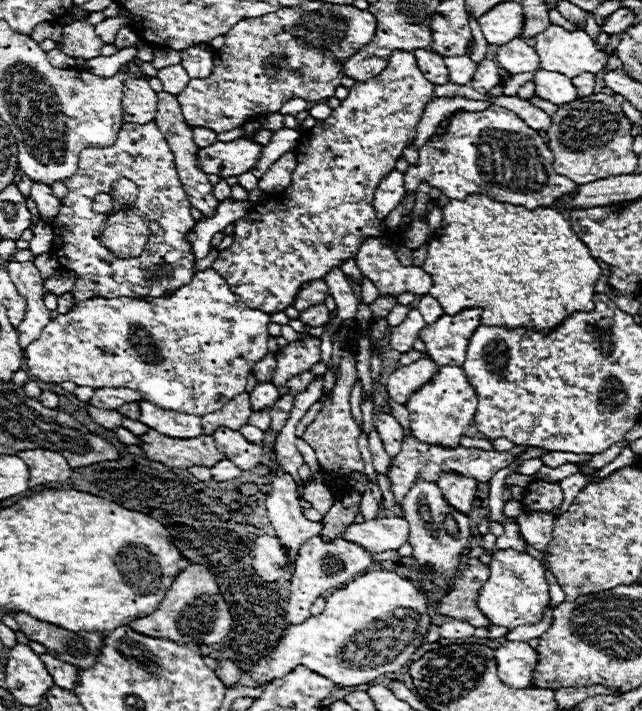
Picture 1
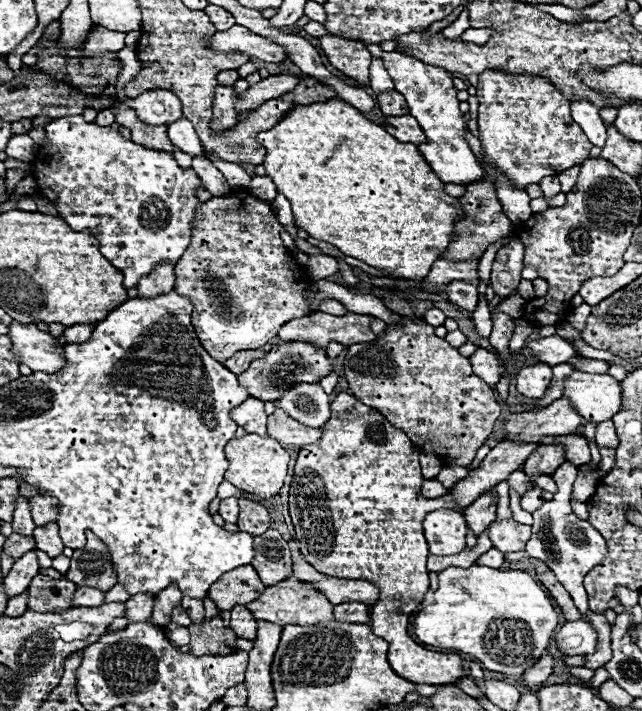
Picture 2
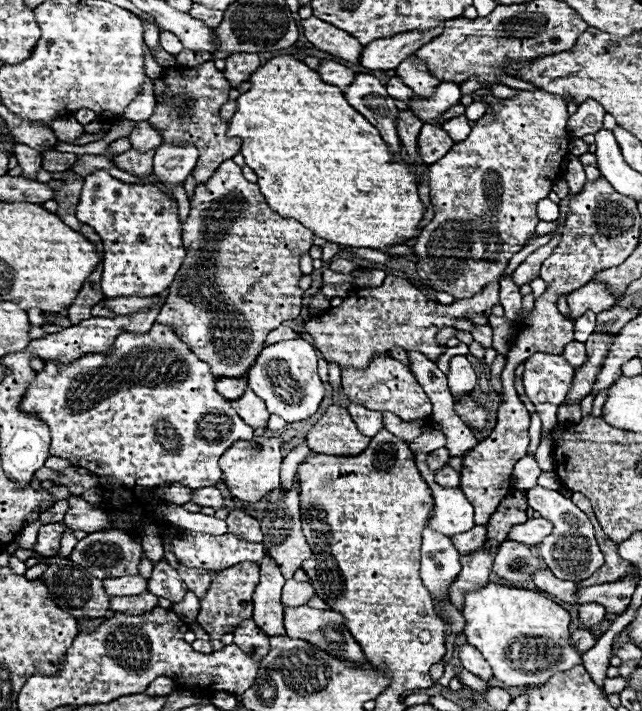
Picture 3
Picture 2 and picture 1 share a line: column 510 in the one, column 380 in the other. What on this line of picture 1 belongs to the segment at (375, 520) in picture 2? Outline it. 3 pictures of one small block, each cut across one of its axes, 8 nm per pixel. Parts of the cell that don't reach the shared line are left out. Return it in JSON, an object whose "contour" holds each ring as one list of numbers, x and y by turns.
{"contour":[[372,430,368,434,368,446,370,446,370,452,372,452,372,460,374,460,374,470,380,472,380,474,386,474,388,472,388,460,390,456,386,454,384,446,382,446,382,440,378,438,378,432]]}

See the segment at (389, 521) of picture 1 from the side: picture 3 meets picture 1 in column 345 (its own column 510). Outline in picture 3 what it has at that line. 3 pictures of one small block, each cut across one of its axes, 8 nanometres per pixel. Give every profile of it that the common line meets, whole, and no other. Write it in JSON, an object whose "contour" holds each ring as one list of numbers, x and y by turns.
{"contour":[[530,518,524,524,518,524,510,530,510,540,518,540,522,544,530,544,536,546,540,544,548,534,552,532,552,522,548,522,546,518]]}

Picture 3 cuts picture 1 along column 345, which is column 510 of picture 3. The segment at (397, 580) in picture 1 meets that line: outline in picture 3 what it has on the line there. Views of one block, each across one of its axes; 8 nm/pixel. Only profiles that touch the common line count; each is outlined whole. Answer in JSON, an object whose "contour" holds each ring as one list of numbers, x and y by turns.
{"contour":[[488,582,464,600,464,636,478,648,496,680,506,686,536,686,550,676,582,664,582,654,570,642,570,614,540,592]]}

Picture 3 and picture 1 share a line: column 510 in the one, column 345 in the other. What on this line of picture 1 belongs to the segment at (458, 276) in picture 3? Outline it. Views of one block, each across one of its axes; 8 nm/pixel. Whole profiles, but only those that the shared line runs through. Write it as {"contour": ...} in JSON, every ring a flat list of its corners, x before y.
{"contour":[[400,50,390,56,388,66,380,76,356,82,326,120,320,120,312,130,302,132,294,150,298,166,292,176,292,184,280,194,280,200,266,200,254,208,250,216,238,220,234,226,232,246,220,252,212,264,212,268,236,294,236,300,242,300,248,308,258,308,268,314,282,312,292,306,300,284,322,280,334,266,340,266,344,258,356,258,368,236,382,236,384,222,376,218,372,206,374,190,380,180,396,168,396,160,402,158,404,148,416,140,416,126,424,108,436,98,434,88,434,84,424,84,414,52]]}

